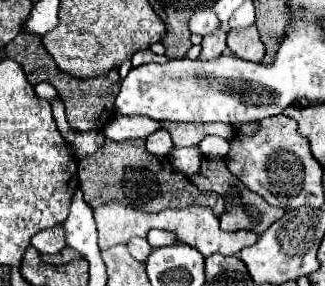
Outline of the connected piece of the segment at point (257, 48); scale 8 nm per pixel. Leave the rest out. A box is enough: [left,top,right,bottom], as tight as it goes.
[226,25,264,63]

